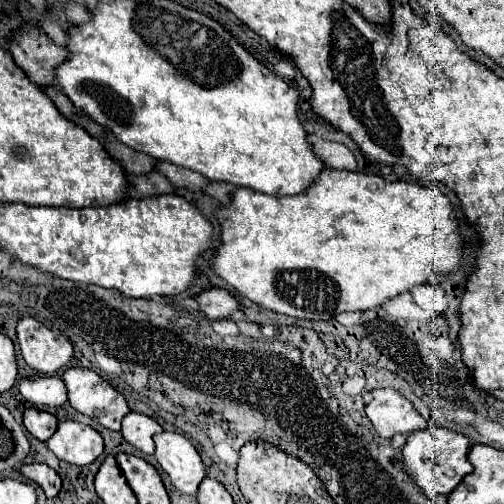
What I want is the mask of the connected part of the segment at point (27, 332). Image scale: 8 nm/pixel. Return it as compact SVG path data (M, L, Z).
M23 318L17 324L17 338L21 346L21 356L33 370L41 374L55 374L73 356L71 342L45 328L35 318Z

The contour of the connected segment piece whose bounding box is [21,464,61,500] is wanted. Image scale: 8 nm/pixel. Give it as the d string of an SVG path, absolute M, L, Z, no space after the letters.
M25 464L25 466L21 466L21 474L27 480L39 484L49 500L53 496L57 496L57 492L61 490L61 478L59 478L59 474L55 470L51 470L49 466L45 466L45 464Z

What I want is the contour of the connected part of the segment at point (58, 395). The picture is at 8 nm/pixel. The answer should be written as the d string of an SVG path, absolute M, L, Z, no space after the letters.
M31 376L19 382L21 396L33 406L63 406L67 402L67 390L57 376Z

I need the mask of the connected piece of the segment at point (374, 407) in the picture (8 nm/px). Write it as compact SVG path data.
M379 388L371 394L373 400L367 404L367 416L379 436L393 438L395 434L427 428L427 420L401 392L393 388Z

